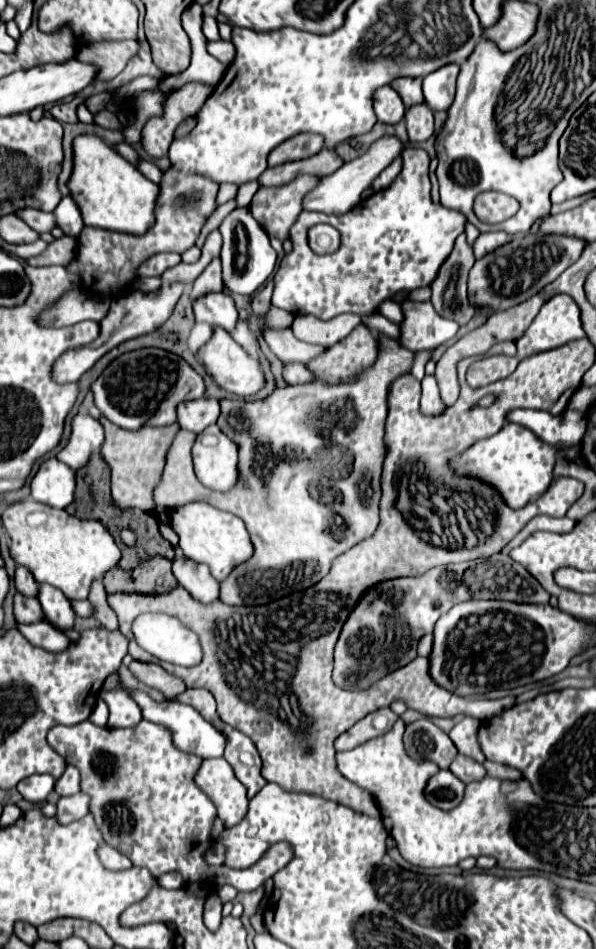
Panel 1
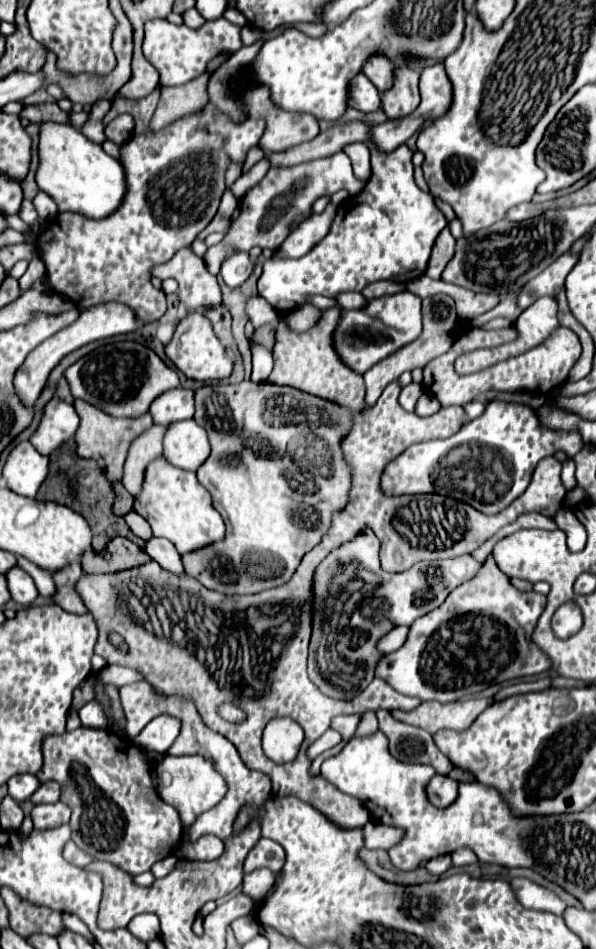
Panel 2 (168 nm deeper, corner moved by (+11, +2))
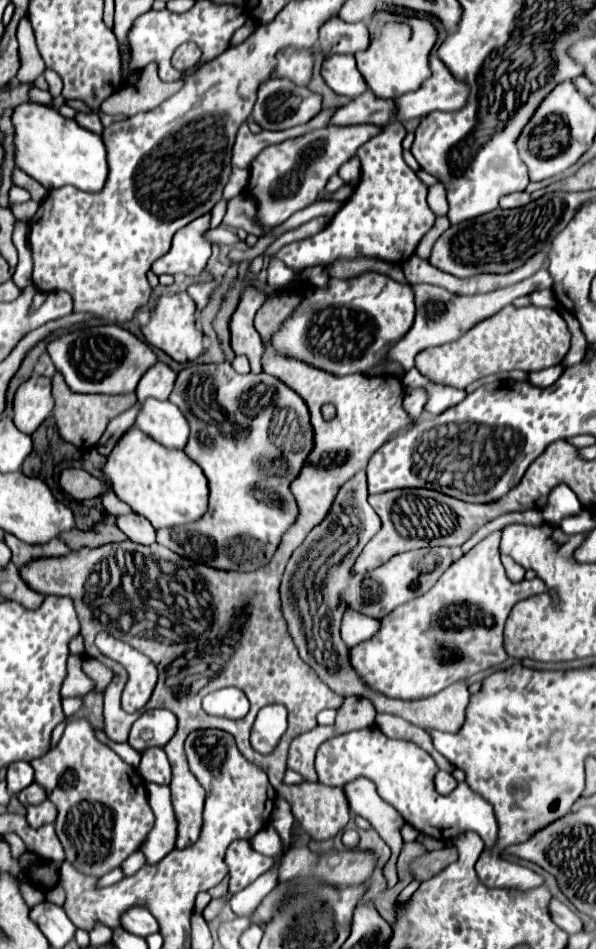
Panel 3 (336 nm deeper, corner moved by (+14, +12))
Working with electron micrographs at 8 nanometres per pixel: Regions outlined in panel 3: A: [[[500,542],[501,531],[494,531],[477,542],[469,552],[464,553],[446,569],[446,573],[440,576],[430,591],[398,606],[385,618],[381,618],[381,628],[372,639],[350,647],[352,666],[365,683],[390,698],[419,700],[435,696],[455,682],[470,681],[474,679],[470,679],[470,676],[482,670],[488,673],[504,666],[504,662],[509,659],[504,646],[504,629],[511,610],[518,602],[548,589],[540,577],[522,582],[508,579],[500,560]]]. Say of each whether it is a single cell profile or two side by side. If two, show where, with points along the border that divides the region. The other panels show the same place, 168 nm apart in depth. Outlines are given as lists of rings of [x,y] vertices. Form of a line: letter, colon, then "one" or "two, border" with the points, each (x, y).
A: one

